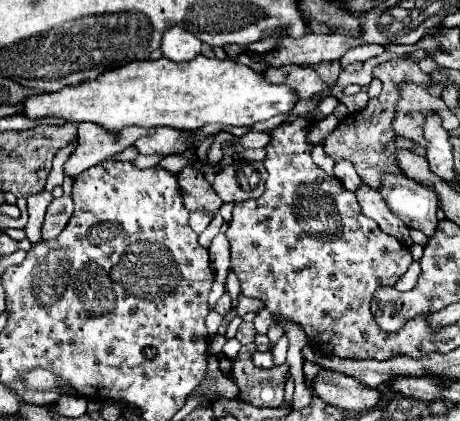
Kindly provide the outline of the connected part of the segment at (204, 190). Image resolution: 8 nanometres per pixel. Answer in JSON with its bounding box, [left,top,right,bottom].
[178,166,222,216]

